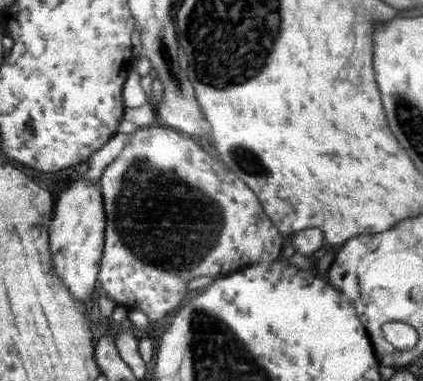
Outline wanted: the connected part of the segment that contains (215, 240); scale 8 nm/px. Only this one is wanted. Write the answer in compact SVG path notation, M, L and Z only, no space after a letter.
M155 124L139 128L131 133L125 148L105 168L98 181L98 187L103 196L106 215L104 250L98 273L99 287L105 291L105 296L110 297L117 304L126 306L130 310L135 307L141 309L147 315L153 328L157 323L161 323L161 319L165 315L169 315L175 307L179 307L179 303L185 299L189 281L204 275L217 279L217 277L227 276L229 273L245 266L276 260L281 255L281 235L279 235L279 230L275 229L275 225L273 225L269 216L265 215L263 206L259 203L258 197L255 197L255 193L243 181L239 181L229 169L225 169L225 165L221 165L221 161L215 161L203 147L199 147L195 139L189 138L187 135L181 134L170 127Z

